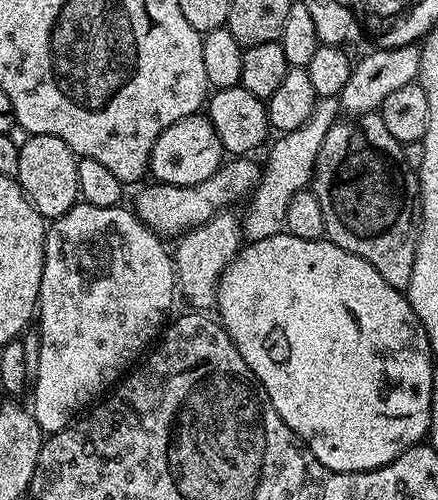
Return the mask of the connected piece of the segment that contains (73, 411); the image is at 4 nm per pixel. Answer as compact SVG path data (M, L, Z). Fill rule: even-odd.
M79 201L63 217L54 219L48 224L45 232L43 277L39 281L39 297L37 298L39 319L41 315L41 325L39 325L39 332L41 334L41 344L39 345L39 367L36 376L31 383L31 393L33 389L33 403L31 402L31 410L35 417L35 421L40 425L42 432L52 433L55 431L62 431L63 428L68 427L70 423L78 418L79 413L84 412L86 408L98 398L98 396L102 393L108 392L110 388L112 388L114 384L116 384L118 380L120 380L122 376L134 366L135 360L138 356L140 356L142 352L144 352L146 348L158 338L159 332L162 330L163 324L166 322L165 314L168 313L169 306L173 303L173 291L175 295L173 256L167 250L167 247L165 251L164 245L166 244L162 241L162 238L152 232L148 225L141 222L128 206L125 208L125 205L100 207L99 205L91 205L90 203Z

